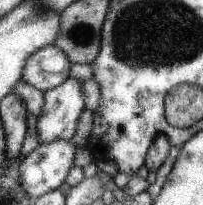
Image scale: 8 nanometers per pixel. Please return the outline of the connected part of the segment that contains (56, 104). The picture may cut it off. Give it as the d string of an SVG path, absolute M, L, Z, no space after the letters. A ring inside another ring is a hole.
M69 77L63 84L43 93L44 103L38 114L36 134L40 144L54 140L70 141L85 110L82 81Z

